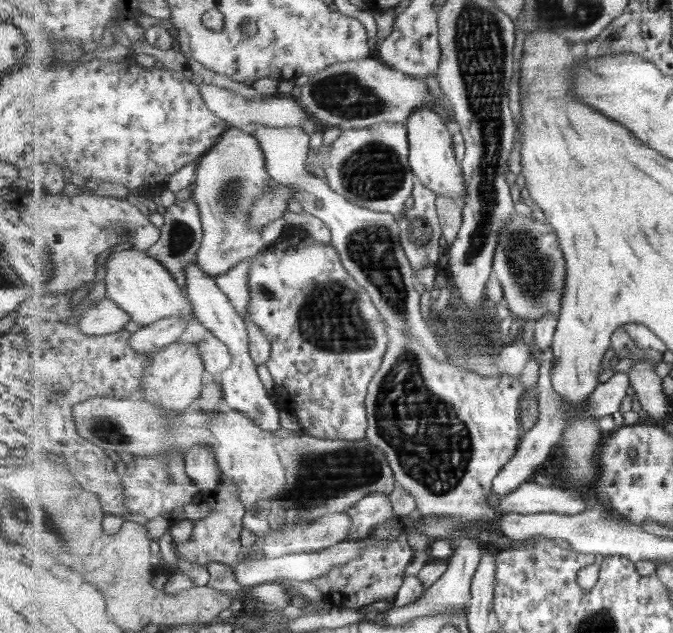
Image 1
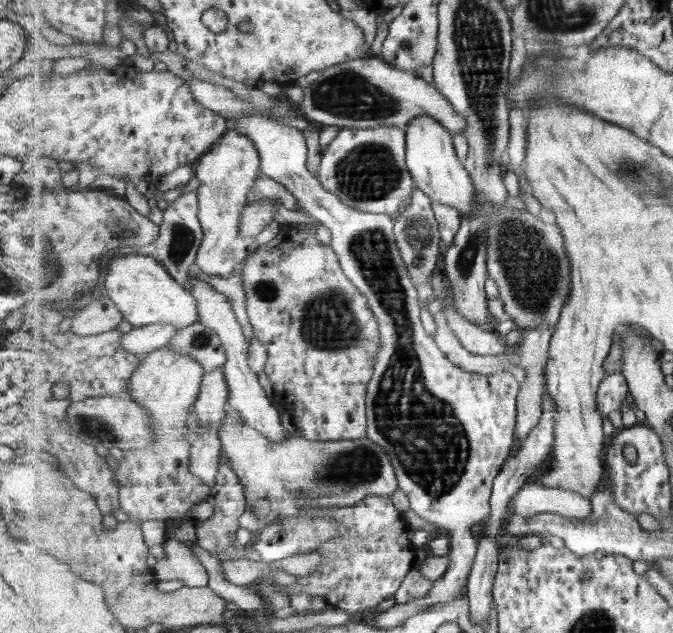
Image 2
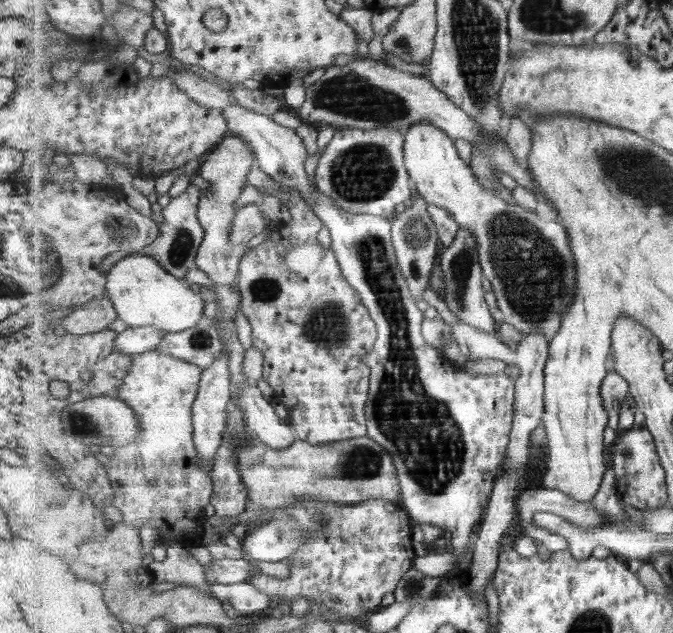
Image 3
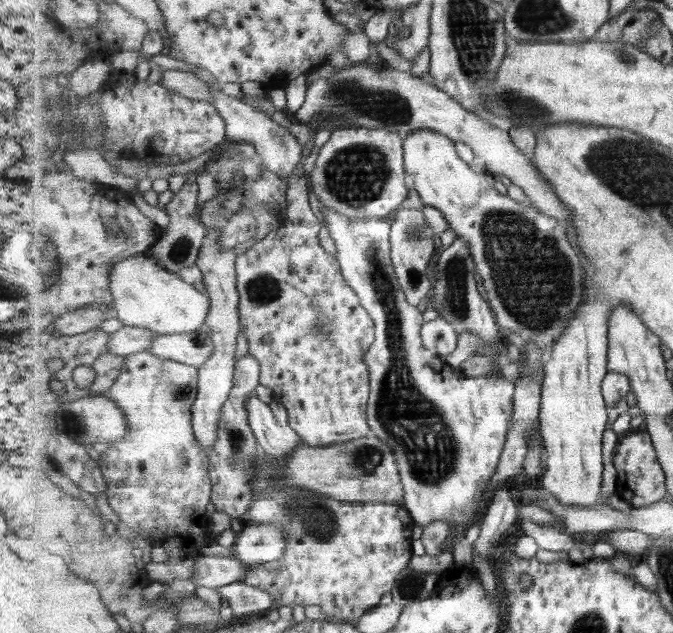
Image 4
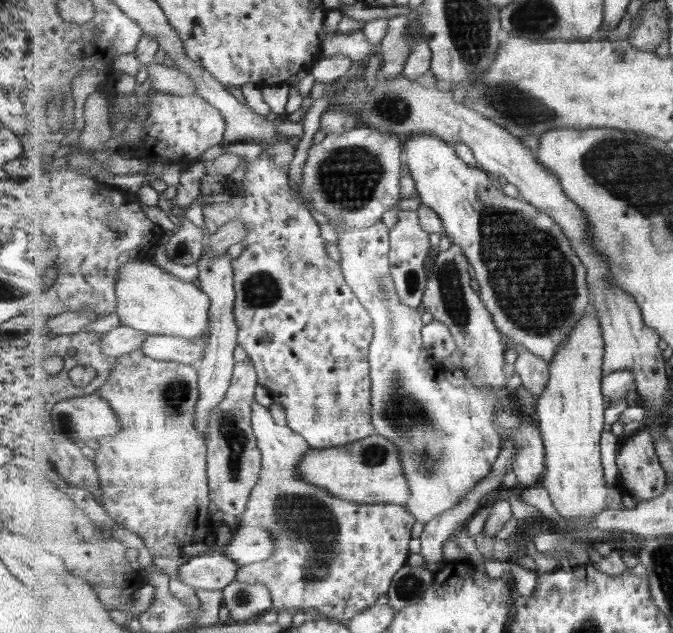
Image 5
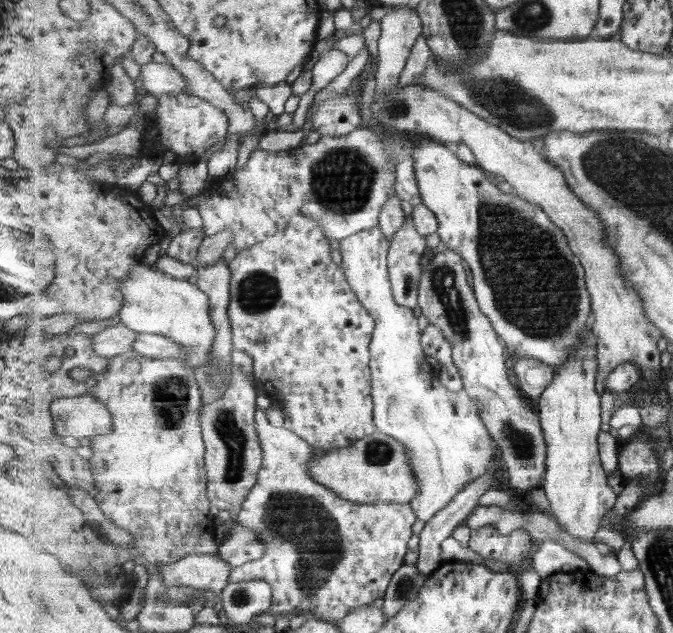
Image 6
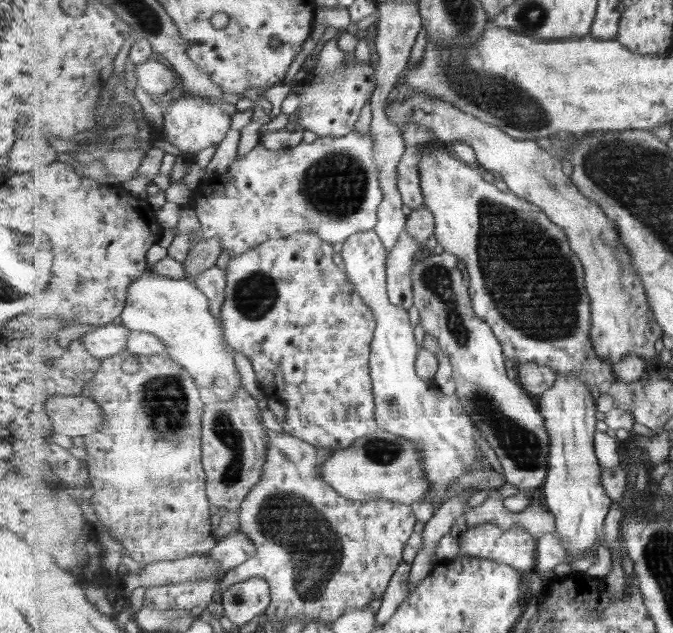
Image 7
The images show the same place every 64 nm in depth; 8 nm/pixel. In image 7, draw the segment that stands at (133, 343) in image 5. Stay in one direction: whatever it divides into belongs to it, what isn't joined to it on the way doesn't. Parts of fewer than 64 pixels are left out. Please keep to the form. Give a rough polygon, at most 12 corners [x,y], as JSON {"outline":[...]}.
{"outline":[[109,323],[79,329],[98,359],[128,351],[129,328]]}

